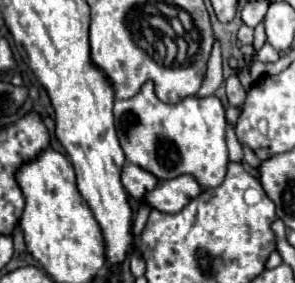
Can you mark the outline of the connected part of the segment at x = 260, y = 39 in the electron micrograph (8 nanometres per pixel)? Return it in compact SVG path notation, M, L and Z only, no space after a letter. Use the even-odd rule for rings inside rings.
M259 24L257 28L255 28L255 42L253 42L253 48L255 48L255 54L253 54L253 58L251 58L251 62L245 66L247 70L249 70L249 66L257 60L257 50L263 46L267 42L267 36L265 36L265 30L263 30L263 24Z

